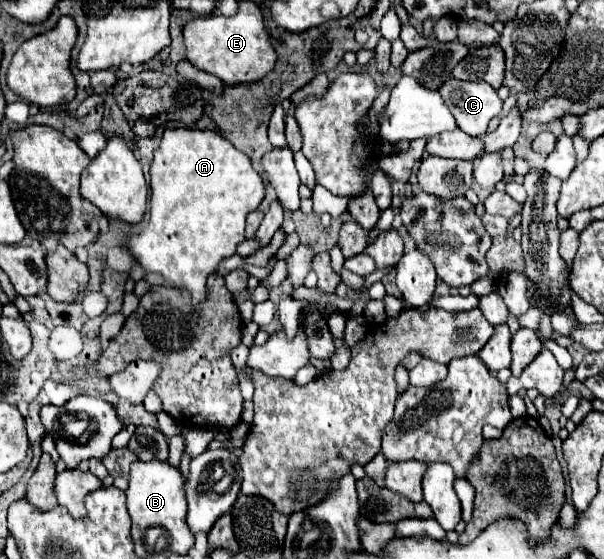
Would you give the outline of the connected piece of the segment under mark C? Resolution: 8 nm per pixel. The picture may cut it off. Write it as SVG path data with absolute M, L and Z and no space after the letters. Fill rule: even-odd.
M449 79L439 89L445 105L457 119L457 127L471 135L479 137L487 131L487 125L493 117L501 113L503 101L489 83L467 83Z

